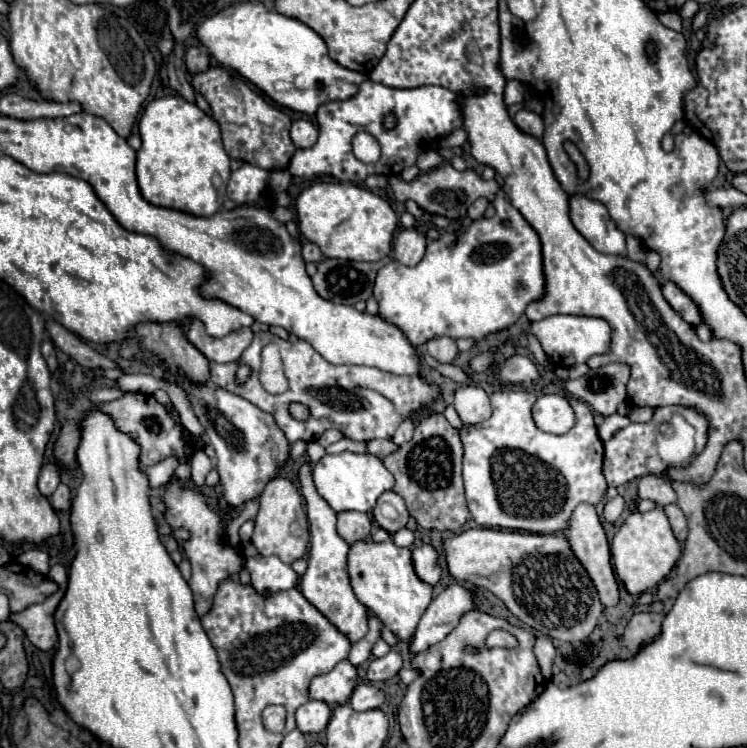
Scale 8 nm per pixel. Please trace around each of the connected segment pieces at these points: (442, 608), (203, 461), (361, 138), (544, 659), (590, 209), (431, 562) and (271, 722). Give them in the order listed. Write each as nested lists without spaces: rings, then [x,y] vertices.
[[[459,584],[445,588],[427,606],[425,614],[421,616],[417,632],[411,638],[409,652],[417,654],[437,642],[441,642],[453,630],[453,626],[457,626],[457,622],[459,622],[461,614],[465,614],[465,610],[473,610],[471,592]]]
[[[199,450],[193,458],[191,458],[191,468],[193,468],[193,472],[191,472],[191,480],[193,480],[193,484],[195,486],[203,486],[205,484],[205,476],[207,476],[207,472],[213,468],[213,462],[211,462],[211,458],[203,452],[203,450]]]
[[[357,134],[353,138],[353,152],[361,162],[377,162],[379,160],[379,146],[371,134]]]
[[[539,636],[537,638],[535,656],[539,660],[541,674],[545,678],[551,678],[551,666],[553,666],[553,658],[555,658],[555,646],[551,644],[551,638],[547,638],[547,636]]]
[[[571,198],[569,206],[573,226],[595,250],[599,250],[601,254],[625,254],[625,234],[621,234],[621,230],[617,230],[617,226],[609,222],[609,214],[605,206],[601,206],[601,202],[589,202],[589,198]]]
[[[429,544],[421,546],[421,548],[415,548],[411,552],[411,560],[413,560],[413,568],[415,568],[415,574],[419,576],[419,580],[423,580],[425,584],[431,584],[435,586],[441,578],[441,568],[437,564],[437,550]]]
[[[267,706],[263,710],[263,726],[269,732],[283,732],[285,728],[285,708],[283,706]]]

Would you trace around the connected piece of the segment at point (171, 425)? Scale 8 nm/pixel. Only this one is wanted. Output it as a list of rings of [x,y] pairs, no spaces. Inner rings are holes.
[[[123,394],[113,402],[101,404],[99,412],[111,416],[115,428],[137,442],[137,446],[141,448],[139,452],[141,466],[153,466],[163,458],[167,458],[169,454],[177,454],[179,460],[183,460],[185,442],[181,438],[181,426],[169,416],[169,412],[151,394]]]

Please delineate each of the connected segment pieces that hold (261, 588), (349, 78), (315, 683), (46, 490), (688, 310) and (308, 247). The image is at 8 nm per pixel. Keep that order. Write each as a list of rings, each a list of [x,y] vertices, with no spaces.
[[[253,556],[247,560],[247,570],[251,574],[251,586],[259,594],[275,594],[289,588],[295,588],[299,576],[293,568],[281,562],[277,556]]]
[[[237,2],[237,4],[225,6],[223,10],[205,18],[197,26],[197,38],[221,66],[233,68],[235,72],[239,72],[243,78],[247,78],[256,86],[262,94],[293,112],[313,116],[321,102],[351,98],[357,92],[357,86],[365,80],[363,74],[345,70],[343,66],[333,62],[327,54],[327,46],[323,38],[317,32],[313,32],[297,18],[289,18],[275,10],[267,10],[263,2]]]
[[[341,660],[331,672],[311,680],[309,698],[321,700],[329,706],[345,704],[351,698],[355,686],[357,686],[355,666],[349,660]]]
[[[53,464],[43,466],[43,470],[39,474],[39,490],[41,490],[41,494],[45,498],[49,498],[55,492],[57,484],[59,484],[59,472],[57,472],[57,468]]]
[[[665,282],[665,284],[663,284],[663,296],[665,296],[665,300],[671,304],[671,308],[673,308],[687,324],[697,326],[697,324],[703,322],[703,320],[701,320],[701,312],[697,310],[695,302],[693,302],[685,292],[681,292],[673,282]]]
[[[303,242],[303,260],[305,262],[319,262],[321,250],[313,242]]]

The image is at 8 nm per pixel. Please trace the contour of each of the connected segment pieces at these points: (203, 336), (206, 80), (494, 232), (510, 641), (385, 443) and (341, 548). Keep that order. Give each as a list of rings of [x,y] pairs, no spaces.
[[[191,320],[187,326],[187,338],[201,350],[201,354],[207,360],[213,362],[233,362],[239,360],[241,352],[251,344],[253,332],[251,328],[239,328],[223,338],[213,338],[205,332],[205,326],[201,320]]]
[[[209,68],[205,74],[195,74],[191,80],[193,88],[203,94],[213,110],[223,136],[225,150],[231,158],[243,160],[263,170],[285,170],[295,152],[295,146],[289,138],[291,120],[277,106],[269,104],[255,90],[251,90],[241,78],[233,76],[225,68]]]
[[[503,190],[493,198],[495,216],[487,220],[473,220],[465,232],[445,232],[427,244],[427,252],[417,266],[403,266],[391,260],[377,274],[373,296],[379,302],[379,316],[397,326],[413,346],[423,346],[433,338],[473,338],[483,340],[489,334],[501,332],[515,324],[531,302],[545,294],[541,240],[531,224],[511,206]]]
[[[495,630],[487,638],[487,646],[503,646],[503,648],[515,648],[517,641],[505,630]]]
[[[375,438],[375,440],[369,440],[367,442],[367,450],[371,452],[371,454],[377,454],[379,458],[385,458],[385,454],[389,454],[389,452],[393,452],[397,446],[391,442],[391,440],[379,440],[379,438]]]
[[[305,462],[299,468],[299,486],[305,498],[305,510],[309,518],[309,532],[311,532],[311,548],[309,548],[309,566],[301,578],[301,594],[325,616],[335,624],[351,642],[361,640],[367,634],[367,608],[355,598],[353,588],[349,586],[349,574],[345,574],[345,558],[349,552],[347,542],[335,532],[333,508],[317,494],[313,486],[313,462]]]

